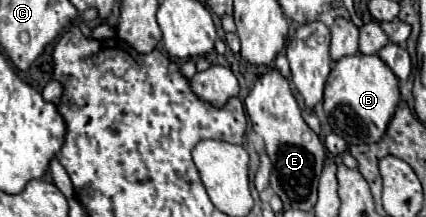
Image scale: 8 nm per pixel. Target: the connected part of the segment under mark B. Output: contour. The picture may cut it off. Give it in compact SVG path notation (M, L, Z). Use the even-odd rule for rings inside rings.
M353 54L337 60L325 84L323 108L329 126L347 144L369 144L383 136L399 102L399 80L377 54Z

